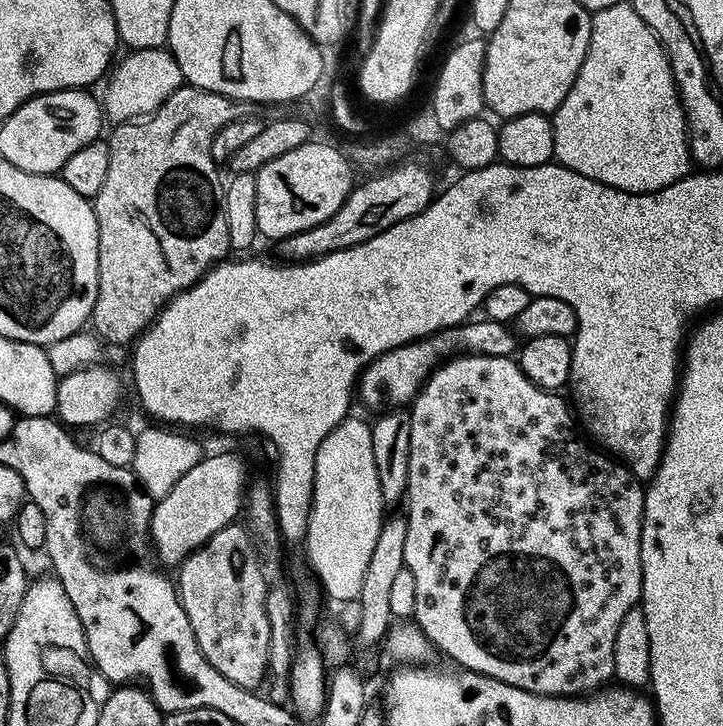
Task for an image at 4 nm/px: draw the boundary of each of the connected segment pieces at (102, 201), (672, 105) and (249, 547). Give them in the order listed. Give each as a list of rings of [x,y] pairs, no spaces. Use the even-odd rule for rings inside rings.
[[[181,86],[151,116],[113,127],[116,129],[112,136],[107,137],[110,167],[106,182],[102,182],[102,190],[94,197],[98,222],[98,298],[90,324],[101,341],[131,345],[176,293],[202,279],[209,268],[229,255],[225,185],[216,184],[220,172],[216,169],[218,161],[210,154],[210,142],[214,142],[214,134],[226,122],[234,122],[245,112],[245,105],[239,100]],[[184,183],[197,184],[212,196],[180,196]]]
[[[618,2],[614,6],[606,6],[592,16],[590,46],[586,50],[586,58],[578,70],[570,94],[566,94],[564,101],[556,107],[551,122],[554,130],[553,157],[564,167],[574,170],[586,178],[594,178],[611,188],[617,188],[623,192],[660,192],[666,186],[670,186],[684,176],[689,175],[690,167],[688,168],[688,164],[693,163],[693,158],[688,146],[688,119],[684,117],[684,103],[680,101],[680,91],[678,91],[674,82],[674,74],[668,61],[668,53],[665,52],[656,32],[650,30],[650,26],[646,26],[646,22],[642,22],[642,18],[638,18],[638,14],[632,9],[631,3]]]
[[[233,522],[218,530],[178,568],[178,595],[194,626],[198,646],[230,682],[252,690],[268,672],[272,627],[266,610],[267,586],[252,533],[243,523]]]

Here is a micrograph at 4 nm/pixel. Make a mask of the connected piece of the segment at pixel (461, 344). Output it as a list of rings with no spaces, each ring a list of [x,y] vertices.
[[[480,318],[477,324],[465,322],[454,328],[445,328],[422,340],[413,340],[411,344],[403,344],[394,350],[384,352],[370,361],[360,374],[358,381],[358,400],[368,408],[378,410],[400,410],[411,405],[416,395],[436,371],[445,358],[453,354],[475,354],[478,356],[515,357],[518,352],[518,336],[509,325]]]

